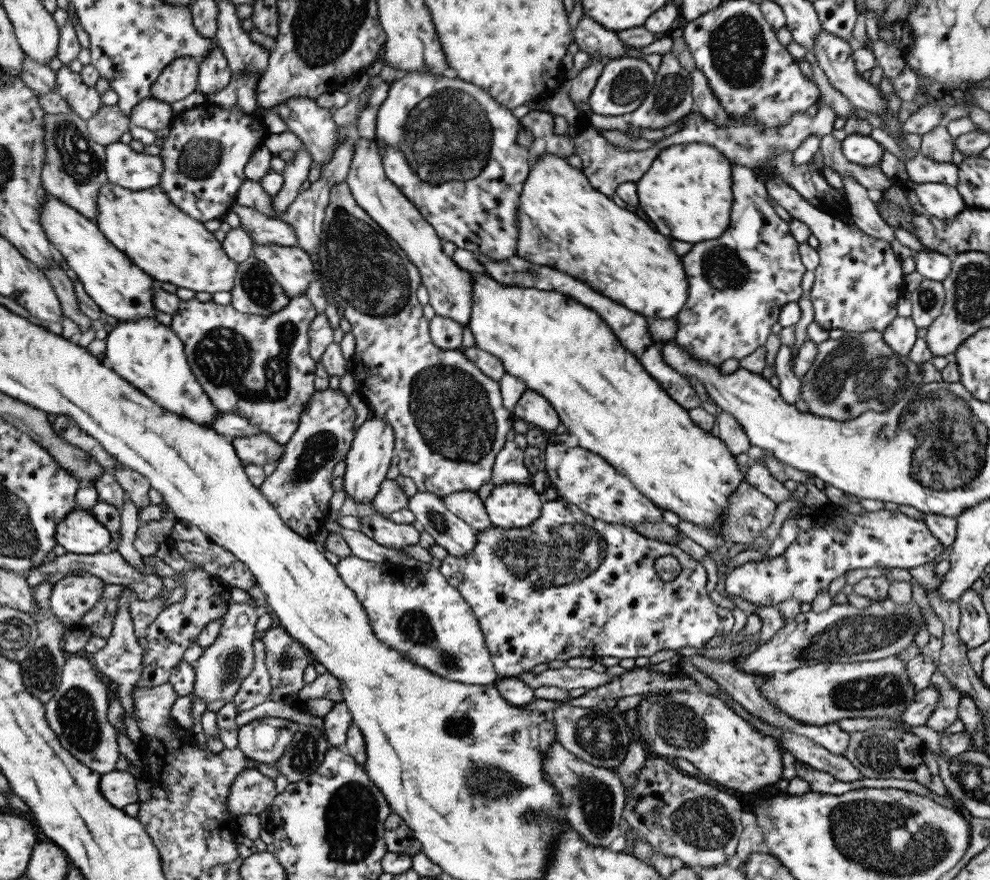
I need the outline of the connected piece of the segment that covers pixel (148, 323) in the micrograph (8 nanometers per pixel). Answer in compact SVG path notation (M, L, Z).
M153 316L117 322L105 340L105 364L163 406L163 409L209 427L218 420L220 411L195 376L187 358L186 346L171 326L161 324Z

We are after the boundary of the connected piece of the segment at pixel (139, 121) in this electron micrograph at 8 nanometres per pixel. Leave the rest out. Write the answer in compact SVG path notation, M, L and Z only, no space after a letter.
M151 96L132 110L130 119L133 126L158 133L160 130L170 129L175 117L172 105Z

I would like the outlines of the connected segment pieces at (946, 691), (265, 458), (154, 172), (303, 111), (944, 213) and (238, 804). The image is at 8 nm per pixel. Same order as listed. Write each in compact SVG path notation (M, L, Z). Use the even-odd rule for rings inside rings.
M934 663L934 673L929 685L935 685L940 695L926 720L926 725L936 732L941 732L943 728L947 728L949 724L953 724L958 719L958 704L963 694L946 680L946 670L938 670L936 663Z
M267 433L238 436L230 440L242 464L261 466L276 464L281 457L284 445L277 444Z
M116 142L106 147L106 165L109 182L131 190L143 190L160 183L164 160L131 150L131 146Z
M305 97L286 98L271 108L277 110L289 132L301 140L317 167L330 160L337 135L328 108L319 107L314 100Z
M940 182L917 184L914 188L917 207L925 214L938 219L948 219L959 214L966 204L954 186Z
M245 768L241 770L238 776L234 778L233 784L229 787L229 796L227 796L227 810L235 818L249 815L259 815L264 809L267 809L275 798L275 789L273 780L259 773L255 768Z

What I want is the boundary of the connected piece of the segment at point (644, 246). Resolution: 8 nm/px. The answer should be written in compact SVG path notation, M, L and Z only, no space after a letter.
M542 154L531 163L519 195L518 237L515 256L533 264L550 266L580 280L601 296L615 301L648 319L674 317L688 295L686 274L669 240L651 230L641 218L615 206L609 198L592 187L583 173L571 167L566 158Z

